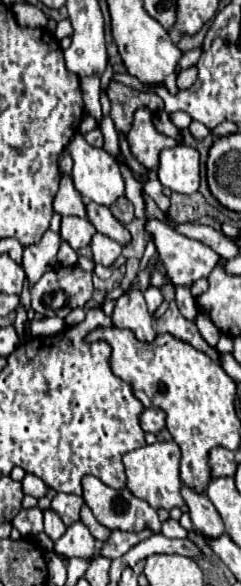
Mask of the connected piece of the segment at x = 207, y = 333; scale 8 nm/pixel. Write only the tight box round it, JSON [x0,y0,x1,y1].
[195,310,221,346]

